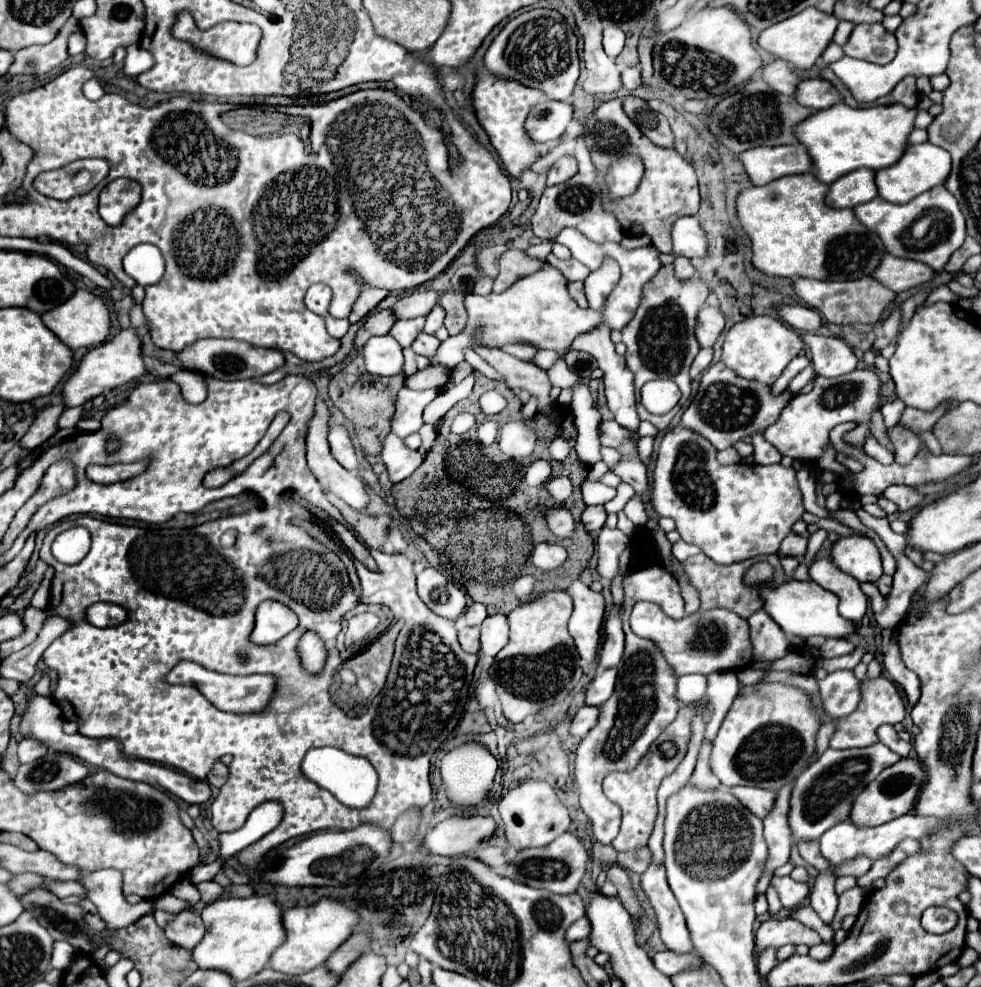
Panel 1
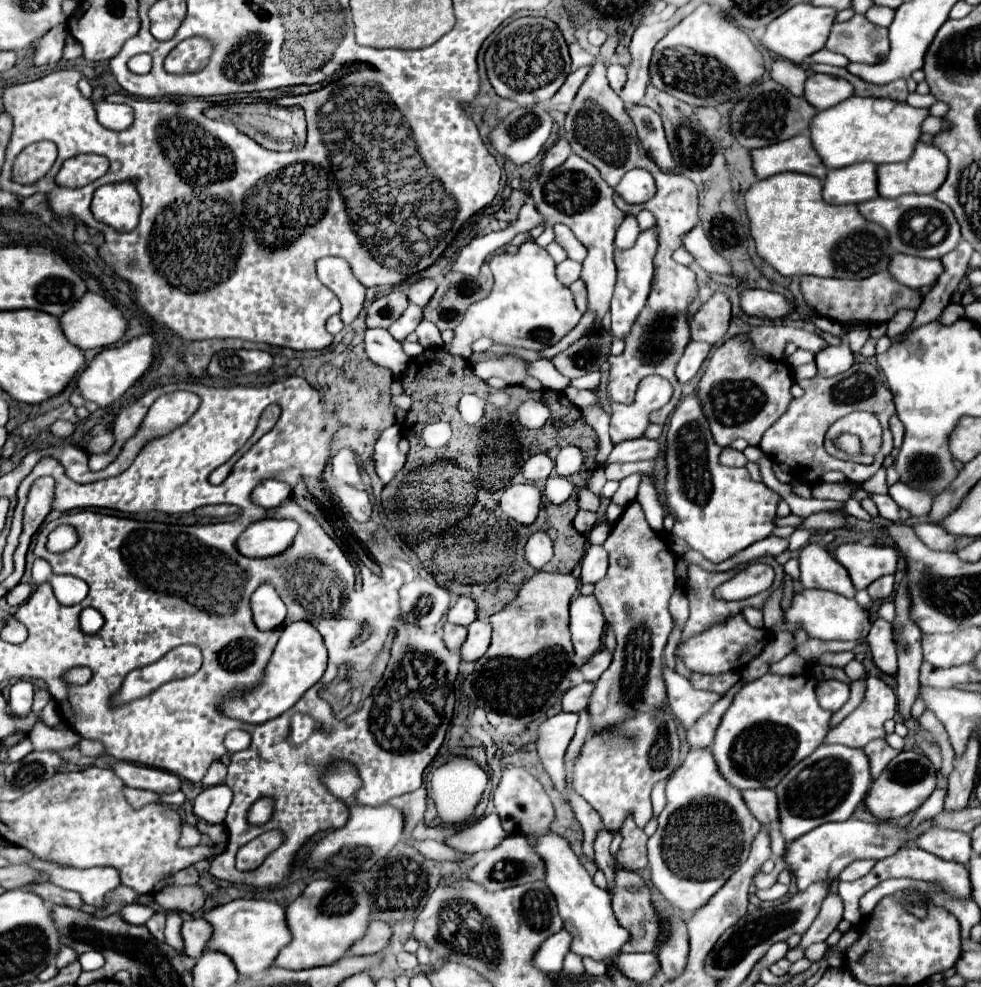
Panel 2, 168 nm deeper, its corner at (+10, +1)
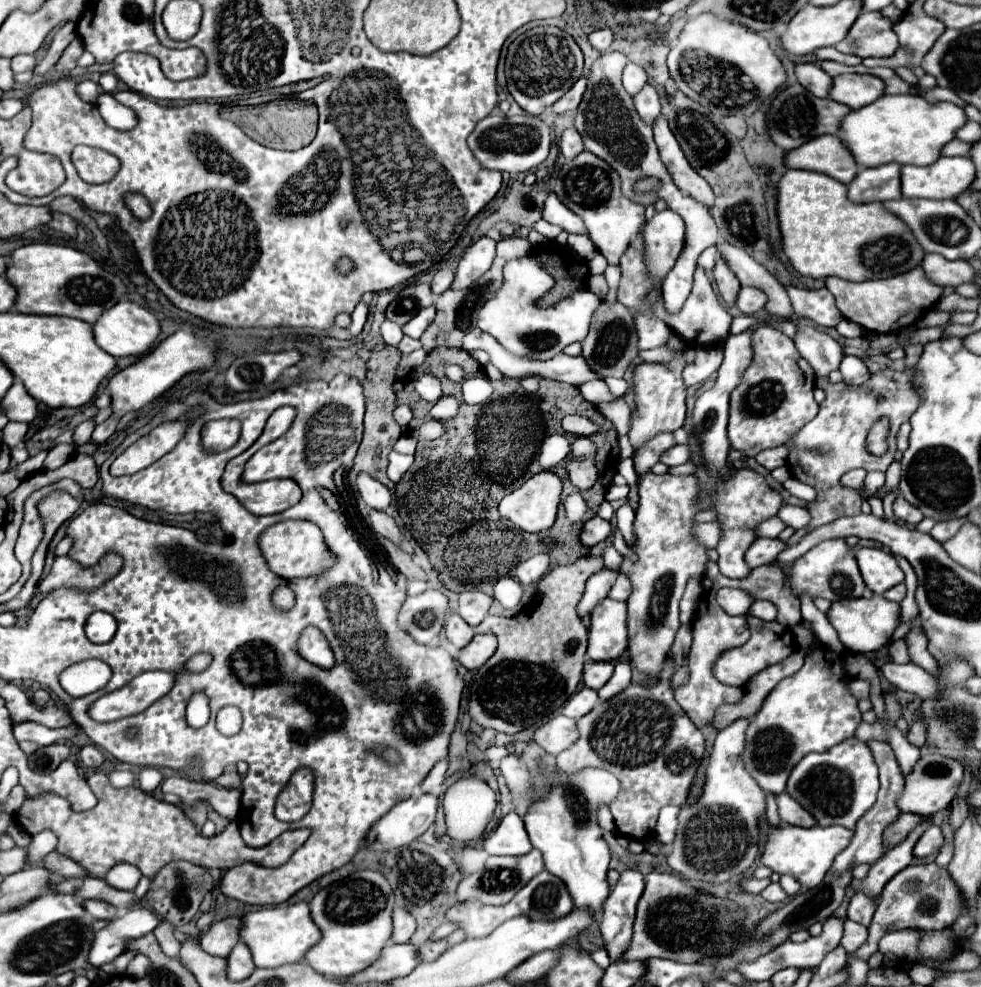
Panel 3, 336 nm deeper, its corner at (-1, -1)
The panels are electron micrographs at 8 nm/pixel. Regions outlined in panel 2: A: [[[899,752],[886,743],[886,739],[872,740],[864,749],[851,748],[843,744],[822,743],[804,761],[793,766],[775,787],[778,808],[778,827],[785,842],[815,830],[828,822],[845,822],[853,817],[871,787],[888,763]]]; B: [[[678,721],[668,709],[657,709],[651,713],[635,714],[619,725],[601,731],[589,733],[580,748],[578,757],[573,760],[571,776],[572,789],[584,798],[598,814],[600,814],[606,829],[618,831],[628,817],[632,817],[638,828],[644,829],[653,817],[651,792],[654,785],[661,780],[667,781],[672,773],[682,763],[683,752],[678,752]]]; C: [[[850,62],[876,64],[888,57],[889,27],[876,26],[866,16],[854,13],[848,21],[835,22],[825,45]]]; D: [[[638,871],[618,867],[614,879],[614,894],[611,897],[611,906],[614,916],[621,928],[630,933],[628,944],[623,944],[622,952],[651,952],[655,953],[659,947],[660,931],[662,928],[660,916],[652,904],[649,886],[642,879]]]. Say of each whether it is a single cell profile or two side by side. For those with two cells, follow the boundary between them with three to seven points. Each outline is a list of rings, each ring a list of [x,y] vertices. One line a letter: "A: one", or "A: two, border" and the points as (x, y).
A: two, border (864, 749), (863, 752), (868, 761), (871, 781)
B: one
C: one
D: one

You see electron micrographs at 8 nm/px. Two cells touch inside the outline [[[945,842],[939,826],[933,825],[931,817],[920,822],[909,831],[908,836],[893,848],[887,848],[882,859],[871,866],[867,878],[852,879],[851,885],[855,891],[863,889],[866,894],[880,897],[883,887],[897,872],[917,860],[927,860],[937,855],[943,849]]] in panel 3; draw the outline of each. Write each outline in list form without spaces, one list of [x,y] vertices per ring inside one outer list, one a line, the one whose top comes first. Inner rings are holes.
[[[926,817],[926,820],[920,822],[918,826],[909,831],[908,836],[896,844],[893,848],[887,848],[886,854],[883,854],[882,859],[877,860],[871,866],[867,878],[864,880],[852,879],[851,885],[855,891],[863,889],[866,894],[873,897],[880,897],[883,887],[897,872],[909,866],[909,864],[917,861],[913,854],[913,847],[918,842],[927,828],[933,826],[931,817]]]
[[[933,825],[921,835],[918,842],[913,847],[913,854],[917,860],[927,860],[937,855],[943,849],[945,842],[943,833],[939,826]]]

